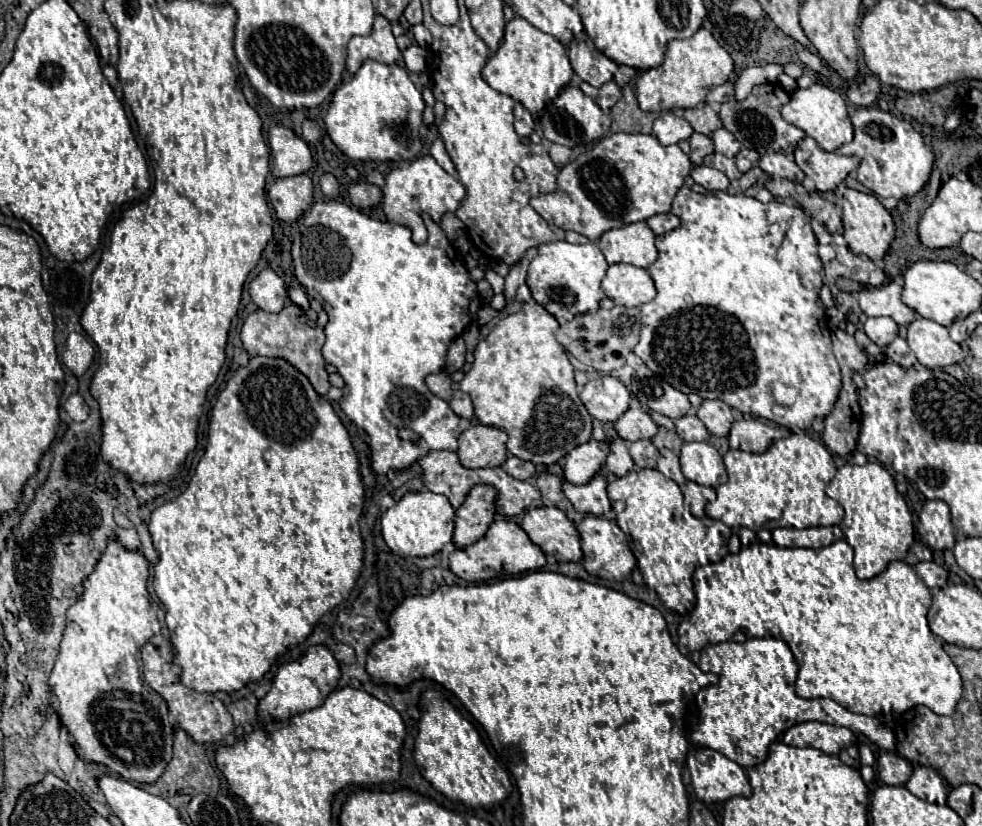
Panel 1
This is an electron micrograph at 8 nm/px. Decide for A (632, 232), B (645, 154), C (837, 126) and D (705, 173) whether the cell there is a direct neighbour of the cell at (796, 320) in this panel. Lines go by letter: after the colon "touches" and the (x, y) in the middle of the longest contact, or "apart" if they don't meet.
A: touches (657, 252)
B: touches (674, 197)
C: apart
D: touches (717, 190)

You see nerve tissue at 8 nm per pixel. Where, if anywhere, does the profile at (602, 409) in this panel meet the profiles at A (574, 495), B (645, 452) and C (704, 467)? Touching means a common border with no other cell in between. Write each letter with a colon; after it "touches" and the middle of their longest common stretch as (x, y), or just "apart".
A: apart
B: apart
C: apart

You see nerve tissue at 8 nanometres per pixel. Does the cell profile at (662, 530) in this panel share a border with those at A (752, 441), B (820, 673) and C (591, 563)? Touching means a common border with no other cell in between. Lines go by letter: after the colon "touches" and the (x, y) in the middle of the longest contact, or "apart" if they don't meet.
A: apart
B: touches (693, 589)
C: touches (627, 540)

